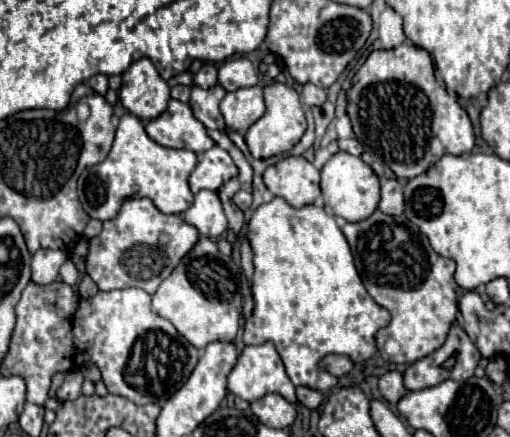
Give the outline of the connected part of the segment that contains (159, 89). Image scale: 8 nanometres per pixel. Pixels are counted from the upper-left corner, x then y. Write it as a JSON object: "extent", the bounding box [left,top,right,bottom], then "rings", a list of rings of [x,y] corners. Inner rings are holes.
{"extent":[119,57,171,121],"rings":[[[147,57],[133,61],[123,73],[119,97],[123,107],[143,121],[161,115],[171,99],[167,81],[157,73],[155,65]]]}

